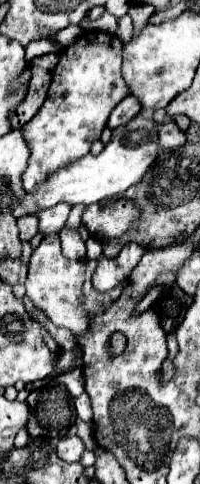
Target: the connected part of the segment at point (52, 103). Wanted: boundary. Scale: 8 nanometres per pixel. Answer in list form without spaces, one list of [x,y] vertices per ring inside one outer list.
[[[88,30],[88,34],[82,34],[72,46],[60,52],[58,64],[62,66],[54,70],[54,82],[50,84],[44,106],[36,112],[36,116],[30,122],[24,124],[24,136],[28,138],[28,146],[30,146],[30,162],[22,174],[23,187],[27,192],[34,192],[34,188],[40,182],[46,182],[54,172],[86,156],[90,152],[92,142],[98,140],[102,130],[106,128],[110,112],[128,96],[128,88],[124,86],[124,80],[120,76],[122,42],[114,34]]]

